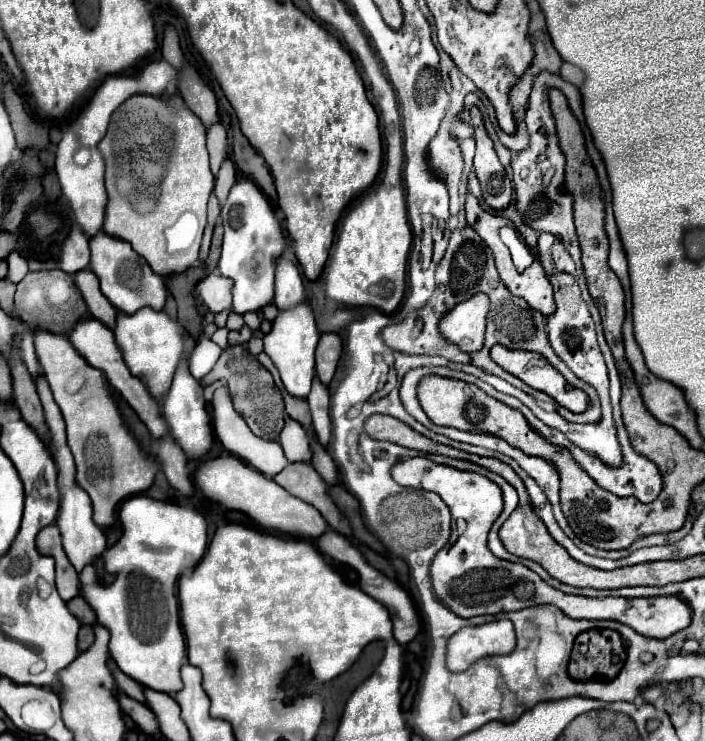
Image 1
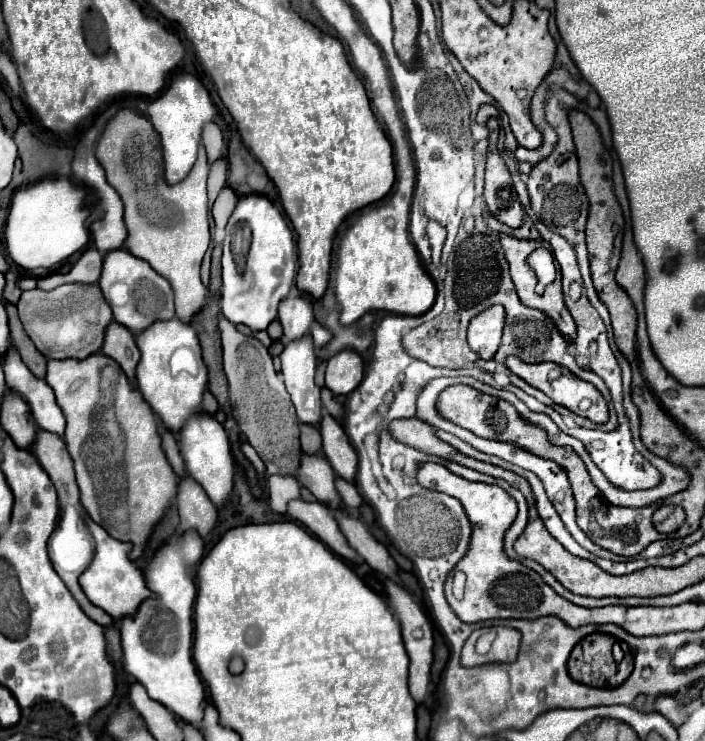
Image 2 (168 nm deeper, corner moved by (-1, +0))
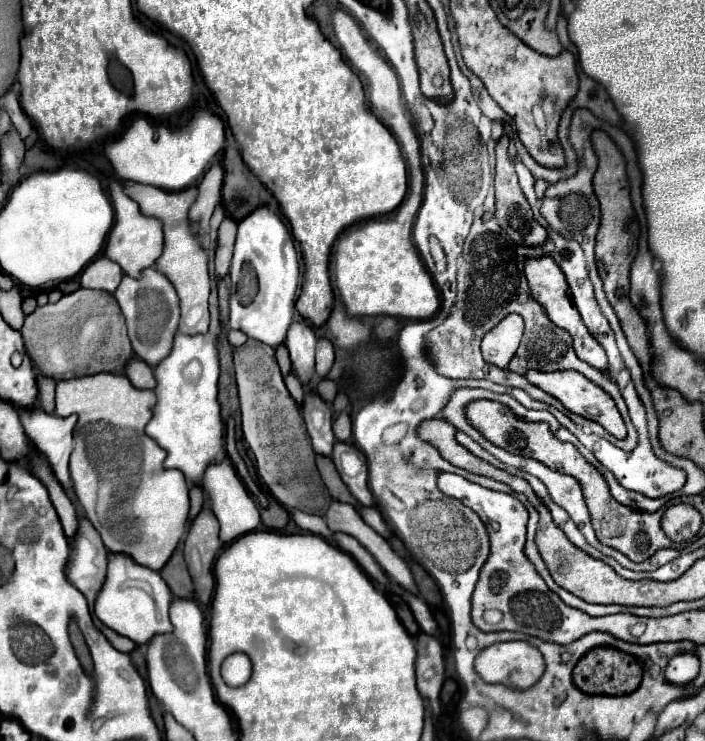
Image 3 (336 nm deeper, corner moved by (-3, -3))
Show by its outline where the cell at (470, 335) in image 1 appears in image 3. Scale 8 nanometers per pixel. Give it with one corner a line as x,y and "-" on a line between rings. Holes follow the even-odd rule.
510,313
504,317
496,327
492,327
482,337
482,357
486,363
492,363
496,367
506,367
510,357
514,357
520,337
524,331
524,321
520,315

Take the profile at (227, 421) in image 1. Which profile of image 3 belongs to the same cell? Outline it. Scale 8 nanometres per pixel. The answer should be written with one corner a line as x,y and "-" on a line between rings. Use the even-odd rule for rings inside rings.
290,509
290,517
294,519
294,523
304,529
304,531
310,531
314,535
320,535
324,539
328,539
332,535
332,531
328,529
324,517
318,517
318,515
310,515
310,513
304,513
300,509

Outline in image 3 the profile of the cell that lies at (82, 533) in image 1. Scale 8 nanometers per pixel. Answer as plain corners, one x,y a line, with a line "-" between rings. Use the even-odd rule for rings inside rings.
108,553
108,573
94,603
96,617
116,633
132,639
134,643
148,643
156,633
172,631
168,619
168,605
172,593
158,571
140,567
126,553

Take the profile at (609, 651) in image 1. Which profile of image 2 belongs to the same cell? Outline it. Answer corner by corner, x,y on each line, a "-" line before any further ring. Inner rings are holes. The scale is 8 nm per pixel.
590,634
576,644
568,658
570,676
588,686
614,688
620,686
634,670
634,654
622,642
624,660
616,662
612,648
618,640
608,634

